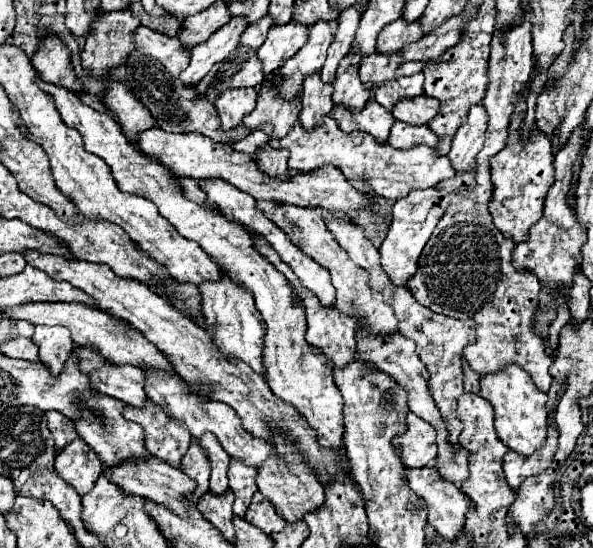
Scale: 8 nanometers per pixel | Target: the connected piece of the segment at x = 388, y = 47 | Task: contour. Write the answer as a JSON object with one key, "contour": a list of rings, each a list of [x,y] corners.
{"contour":[[[398,18],[396,22],[390,22],[386,28],[382,28],[376,42],[376,52],[382,52],[382,54],[400,52],[406,44],[420,40],[422,36],[424,36],[424,30],[420,28],[418,22],[408,24],[404,18]]]}

